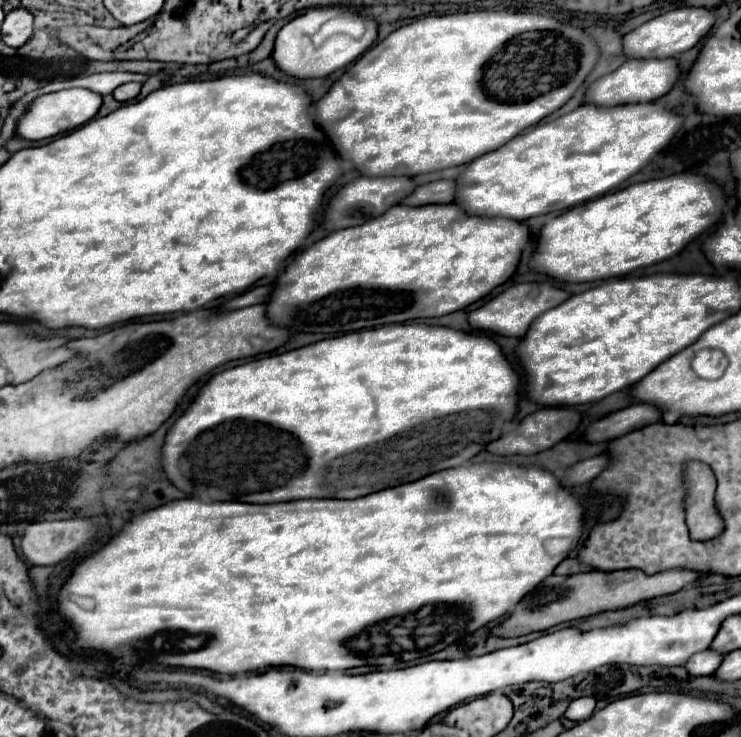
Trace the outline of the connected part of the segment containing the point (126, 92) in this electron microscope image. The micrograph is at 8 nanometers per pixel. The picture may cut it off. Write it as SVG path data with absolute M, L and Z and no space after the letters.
M130 82L130 84L122 84L122 86L118 86L116 90L114 90L114 98L116 100L120 100L120 102L128 102L128 100L132 100L132 98L136 98L138 94L140 94L140 88L142 88L142 84L140 82Z

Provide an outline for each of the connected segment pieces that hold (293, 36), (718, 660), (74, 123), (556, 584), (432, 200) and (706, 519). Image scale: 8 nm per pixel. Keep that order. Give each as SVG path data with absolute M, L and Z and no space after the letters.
M326 6L326 8L310 8L306 10L306 14L296 16L294 20L290 20L276 36L276 44L274 44L274 52L272 58L276 60L278 68L284 70L286 74L294 76L294 78L320 78L320 76L328 76L334 70L346 68L348 64L356 62L378 38L378 22L370 16L366 16L366 32L360 38L352 38L346 34L334 34L330 36L324 44L320 44L318 48L312 48L312 22L326 22L328 18L332 18L332 14L336 12L336 6Z
M708 648L708 650L702 650L694 656L690 656L690 660L686 662L686 670L692 676L710 676L718 670L718 666L722 664L722 658L724 658L722 652Z
M70 88L70 90L46 94L32 102L32 106L26 110L24 118L20 118L16 134L26 140L44 140L44 138L58 136L62 132L74 130L74 128L90 122L98 114L100 106L102 106L102 96L92 90L86 90L86 88Z
M636 568L614 570L614 572L592 570L592 572L574 574L574 576L552 574L540 586L536 586L526 598L522 598L522 602L512 612L512 616L508 620L504 620L500 626L496 626L492 630L492 634L508 638L508 636L524 636L530 632L544 632L552 626L558 626L564 622L588 618L588 616L594 616L594 614L600 614L606 610L626 608L640 600L674 594L674 592L682 590L688 582L694 582L698 578L700 578L700 574L694 570L664 570L664 572L648 576Z
M436 180L424 186L418 186L414 194L410 194L402 204L422 206L422 204L448 204L456 198L456 182L454 180Z
M688 462L686 466L686 526L690 538L708 542L722 534L722 516L716 510L716 478L710 466Z

